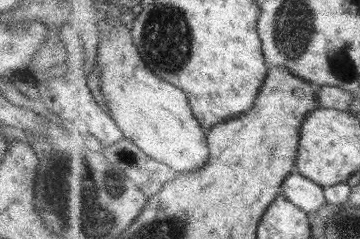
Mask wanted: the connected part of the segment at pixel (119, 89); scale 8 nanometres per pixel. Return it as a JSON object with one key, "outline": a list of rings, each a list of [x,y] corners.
{"outline":[[[111,16],[111,19],[115,21],[114,27],[107,34],[100,34],[97,57],[108,113],[124,136],[149,156],[168,164],[178,173],[200,169],[208,163],[211,151],[205,129],[194,115],[188,96],[182,88],[157,76],[137,51],[132,31],[122,25],[119,18]]]}

